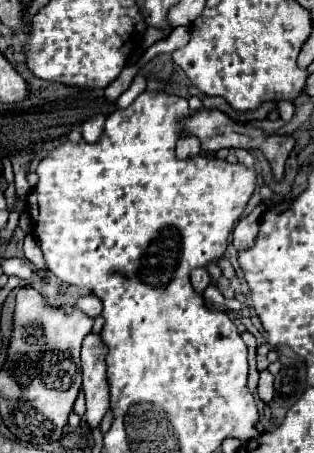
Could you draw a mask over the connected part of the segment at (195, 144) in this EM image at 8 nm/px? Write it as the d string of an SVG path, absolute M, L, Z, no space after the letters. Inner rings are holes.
M182 136L182 138L178 138L176 154L178 154L178 158L182 158L182 160L200 154L200 142L198 142L198 138L196 138L196 136Z

